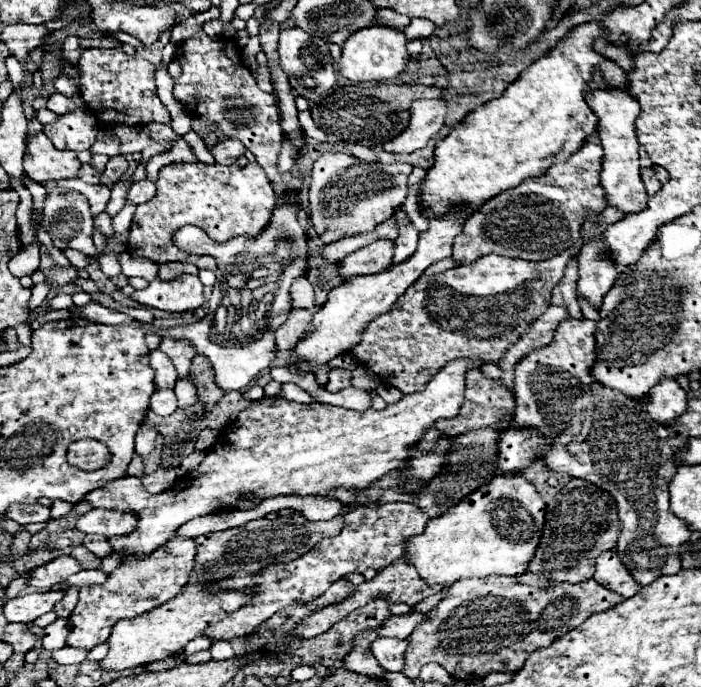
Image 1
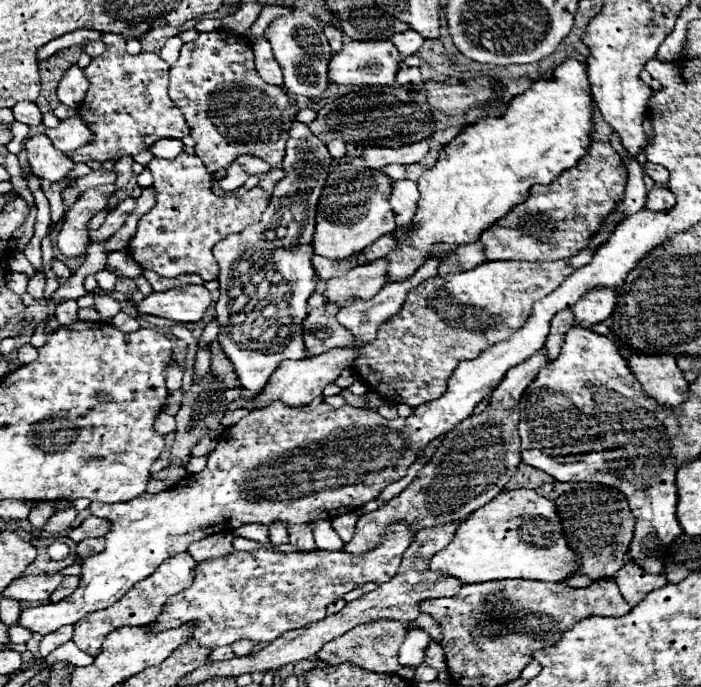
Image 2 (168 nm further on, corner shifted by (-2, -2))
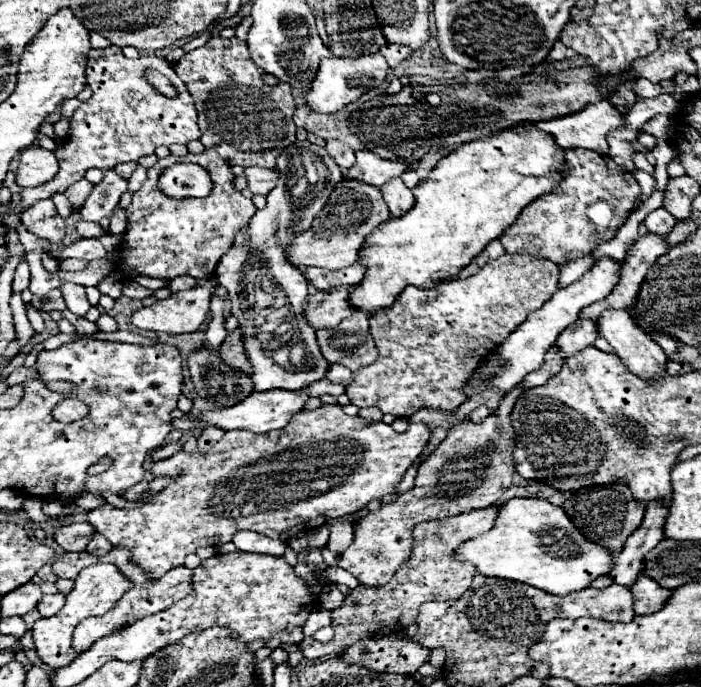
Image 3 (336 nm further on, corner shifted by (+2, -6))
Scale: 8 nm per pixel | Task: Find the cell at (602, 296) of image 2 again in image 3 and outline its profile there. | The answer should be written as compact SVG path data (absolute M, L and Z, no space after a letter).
M579 317L573 325L561 331L561 335L557 337L557 347L561 349L561 355L567 357L575 355L583 347L593 345L595 339L597 339L597 321Z

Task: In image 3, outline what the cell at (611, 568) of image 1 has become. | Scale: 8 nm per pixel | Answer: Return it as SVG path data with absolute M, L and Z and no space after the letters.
M643 573L629 589L633 593L633 609L637 615L647 615L657 611L671 595L671 591L665 591L659 583L655 583L655 579L649 579Z

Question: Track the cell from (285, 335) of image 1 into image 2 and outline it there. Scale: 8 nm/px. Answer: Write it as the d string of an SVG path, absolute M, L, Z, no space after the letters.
M323 305L307 315L305 327L305 347L311 355L321 355L337 347L355 347L355 337L335 319L337 307Z

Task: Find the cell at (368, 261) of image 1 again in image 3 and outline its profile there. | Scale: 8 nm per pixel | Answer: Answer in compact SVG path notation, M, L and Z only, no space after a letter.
M341 285L335 289L327 289L327 291L317 291L309 299L309 303L305 305L305 317L307 317L309 325L311 327L337 327L339 321L353 315L355 307L349 307L349 293L351 291L353 291L353 285Z

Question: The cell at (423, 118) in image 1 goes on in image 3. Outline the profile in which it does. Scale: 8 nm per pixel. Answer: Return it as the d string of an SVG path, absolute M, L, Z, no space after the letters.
M363 149L363 151L355 151L355 165L349 167L347 177L349 179L361 179L365 183L371 183L375 187L383 185L385 181L399 177L405 169L409 169L409 163L401 163L401 161L387 161L381 159L379 155Z

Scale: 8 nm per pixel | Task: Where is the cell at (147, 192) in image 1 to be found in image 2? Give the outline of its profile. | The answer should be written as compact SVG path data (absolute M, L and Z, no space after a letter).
M127 197L125 201L121 201L113 211L109 211L105 223L103 223L97 231L91 231L91 233L89 233L91 243L103 243L103 241L107 241L107 239L125 223L127 215L129 215L133 209L135 209L135 199Z

